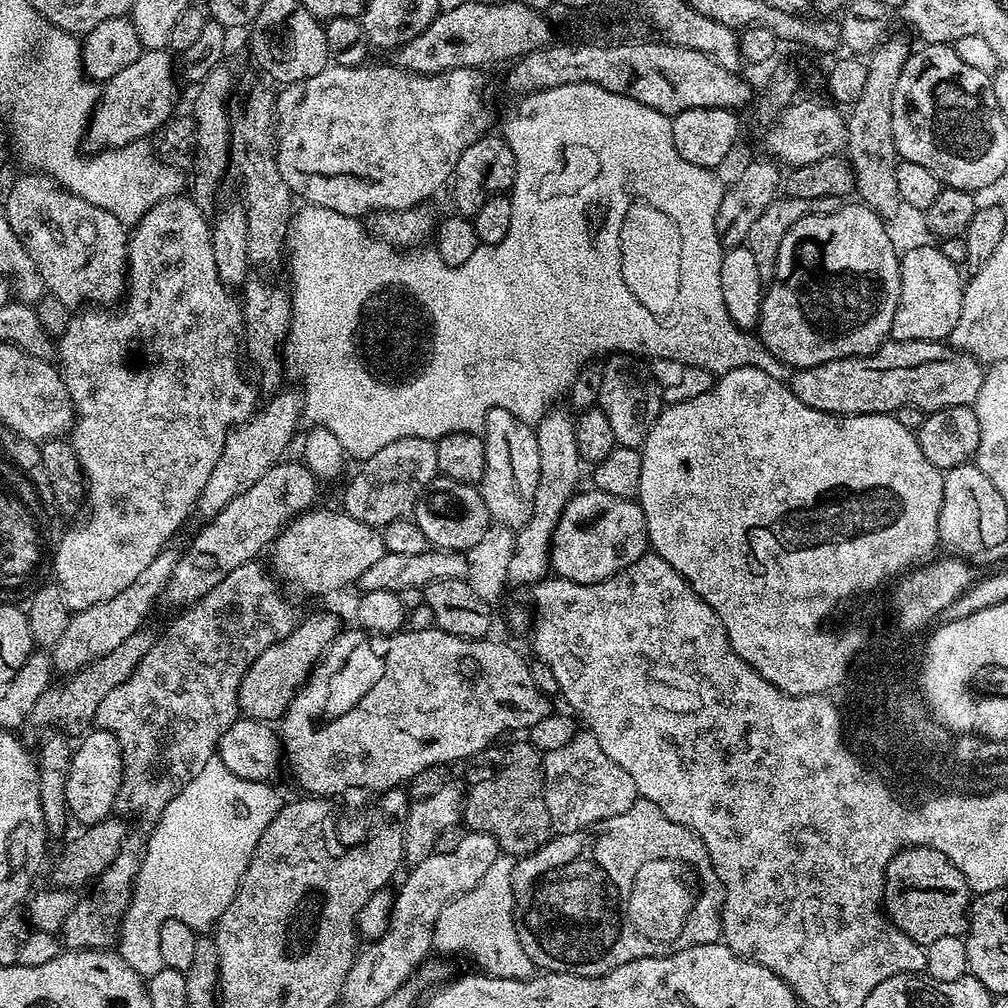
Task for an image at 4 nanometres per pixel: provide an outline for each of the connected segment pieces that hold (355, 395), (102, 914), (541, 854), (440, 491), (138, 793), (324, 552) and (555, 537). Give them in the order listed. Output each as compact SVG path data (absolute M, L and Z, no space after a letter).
M567 84L551 88L539 94L533 94L523 101L517 116L512 116L508 120L508 125L502 129L504 141L514 150L514 162L516 163L516 187L514 189L514 199L512 200L512 221L510 222L510 234L498 244L485 244L473 254L470 262L466 262L457 268L446 266L444 259L437 254L435 247L424 246L419 250L397 250L386 240L381 240L379 236L368 232L363 228L361 221L355 216L338 214L338 210L326 210L315 206L304 206L304 209L297 211L292 217L292 226L290 229L290 256L292 252L292 284L290 283L290 295L292 298L292 329L288 331L288 342L284 346L284 370L289 381L300 380L299 387L302 389L302 416L309 425L325 427L338 438L338 442L344 448L349 457L352 456L356 462L368 460L382 446L390 446L390 442L398 442L398 438L426 438L427 440L441 440L452 432L475 432L479 433L484 427L484 419L488 417L488 412L495 408L510 410L514 418L518 418L524 424L533 426L539 424L540 419L548 412L548 409L557 403L559 396L563 397L568 389L572 387L574 378L585 366L591 365L592 360L599 352L603 354L627 354L637 358L648 358L644 356L653 356L656 360L677 360L680 366L688 365L690 367L701 367L713 374L723 374L730 370L738 370L746 366L754 366L758 370L776 370L780 363L766 350L764 343L760 341L759 335L751 331L740 328L730 318L726 311L726 302L722 299L722 258L725 249L722 247L718 238L718 206L722 206L724 197L725 181L720 181L716 177L717 173L711 168L694 166L694 162L686 162L682 154L678 154L678 146L674 146L674 130L672 121L669 117L662 115L658 110L650 110L642 106L642 102L634 102L634 98L623 96L622 94L610 94L610 90L602 90L602 86L597 84Z
M136 838L129 839L126 847L118 854L118 858L114 858L112 865L109 866L109 868L106 869L95 881L94 887L91 889L91 891L93 890L92 897L90 897L89 900L84 900L84 898L77 899L76 909L64 920L62 944L65 949L103 948L108 950L117 943L120 923L126 914L128 903L132 901L132 888L136 885L136 875L140 869L141 855L141 841L136 841Z
M637 798L622 814L614 814L614 818L606 818L593 828L583 828L574 834L553 835L552 839L528 856L517 859L512 875L512 897L516 903L516 933L522 942L522 950L531 958L533 965L544 972L569 972L575 976L604 976L610 970L618 970L618 966L626 966L626 962L634 962L638 958L654 958L669 956L675 952L686 950L690 946L715 944L721 939L720 911L724 908L724 887L710 862L710 854L691 828L678 822L670 822L662 810L654 802Z
M443 478L433 480L430 487L420 495L414 519L418 530L426 534L428 543L433 549L465 554L476 549L488 528L494 524L477 485L462 484Z
M260 562L238 566L238 570L230 570L230 574L226 574L226 578L222 578L222 582L218 582L218 586L214 586L214 590L199 602L189 604L177 615L180 617L158 636L150 654L138 662L134 674L130 674L122 686L114 686L98 706L95 727L118 738L130 784L132 780L132 808L147 822L159 820L169 802L192 781L202 766L206 766L206 762L217 755L222 734L226 734L229 726L241 715L238 690L246 670L250 670L262 653L282 642L282 638L289 636L297 626L298 615L292 609L293 601L282 591L273 573L265 565L264 568Z
M317 506L284 527L279 538L270 546L270 568L275 579L293 597L324 596L347 584L355 585L360 576L366 574L367 568L384 556L385 551L381 529L366 526L366 522L350 518L343 510L331 512L328 508Z
M595 490L577 491L566 506L552 535L550 568L561 580L601 584L626 570L649 551L648 527L635 499L618 498Z

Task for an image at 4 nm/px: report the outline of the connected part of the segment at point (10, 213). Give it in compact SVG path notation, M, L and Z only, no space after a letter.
M34 171L24 175L28 176L20 176L13 182L4 200L2 214L10 222L10 230L14 230L14 234L18 234L24 243L26 254L42 278L47 295L58 298L58 302L66 302L66 306L73 310L85 306L115 305L128 287L129 229L118 218L114 218L110 210L102 210L102 206L90 206L90 202L66 191L51 176Z

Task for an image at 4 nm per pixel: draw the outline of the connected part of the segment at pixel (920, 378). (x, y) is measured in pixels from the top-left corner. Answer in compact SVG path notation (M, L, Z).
M889 339L869 356L847 356L834 362L822 362L818 366L797 368L791 376L790 387L795 396L802 398L806 406L828 412L831 416L895 414L903 404L918 406L927 414L950 406L975 405L978 389L982 386L984 368L972 356L965 356L938 340Z

